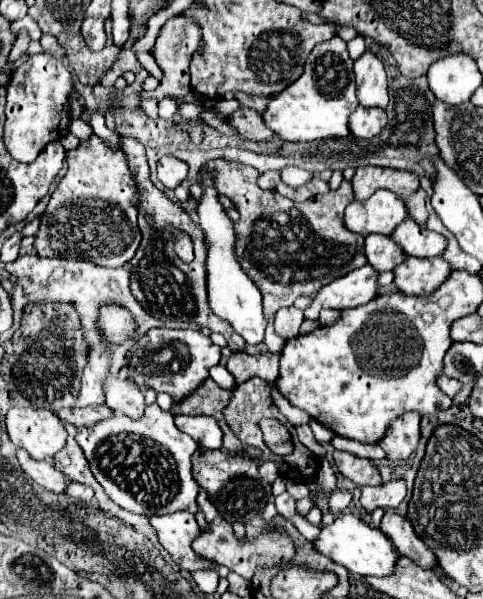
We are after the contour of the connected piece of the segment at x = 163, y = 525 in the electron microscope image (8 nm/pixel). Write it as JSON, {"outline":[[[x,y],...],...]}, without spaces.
{"outline":[[[178,511],[174,515],[160,515],[160,517],[150,517],[150,523],[158,531],[158,539],[162,547],[170,553],[174,563],[182,567],[188,573],[212,569],[218,575],[224,573],[224,567],[212,567],[212,561],[198,557],[198,553],[192,549],[192,541],[200,535],[200,527],[194,519],[192,513],[188,511]]]}

